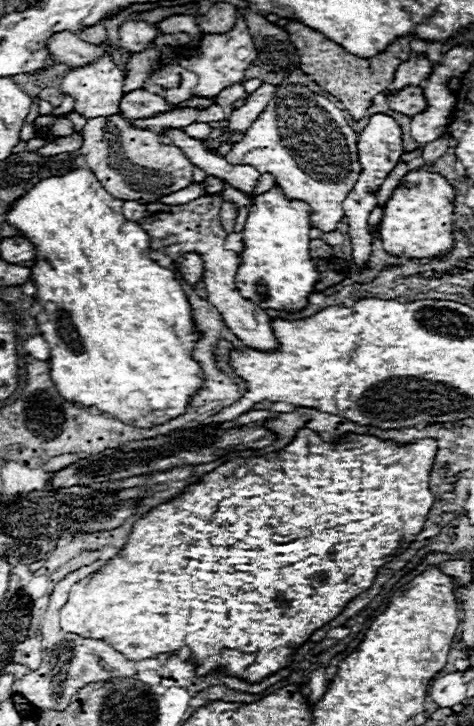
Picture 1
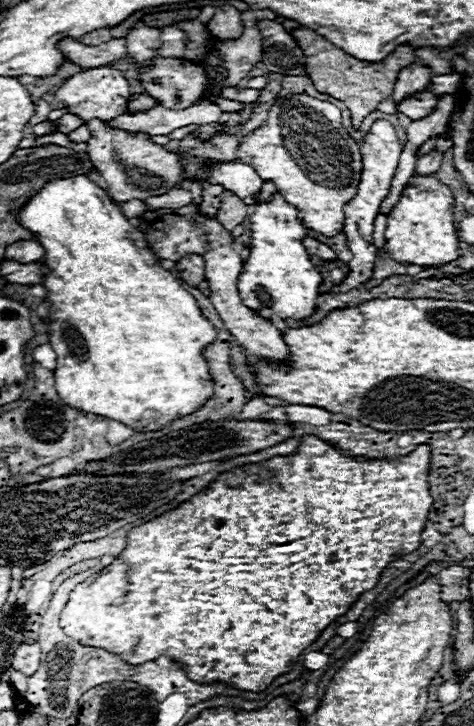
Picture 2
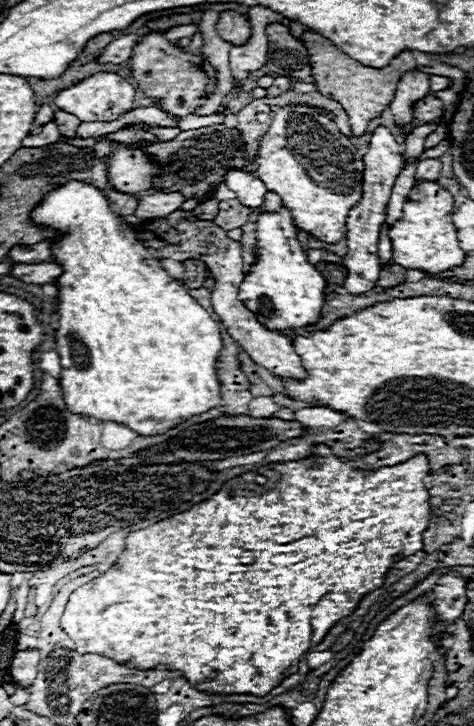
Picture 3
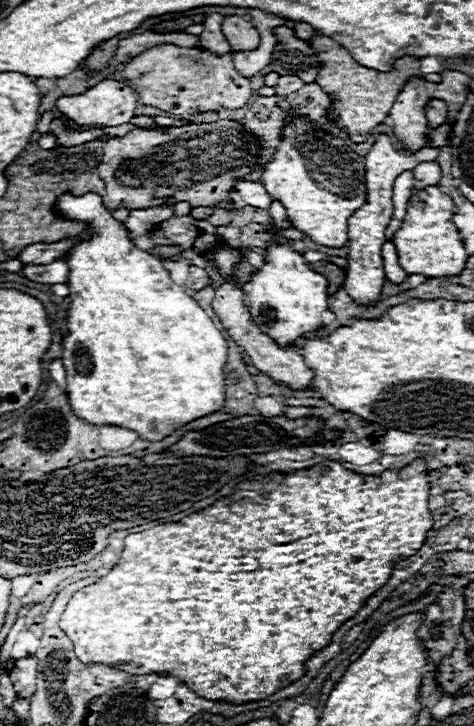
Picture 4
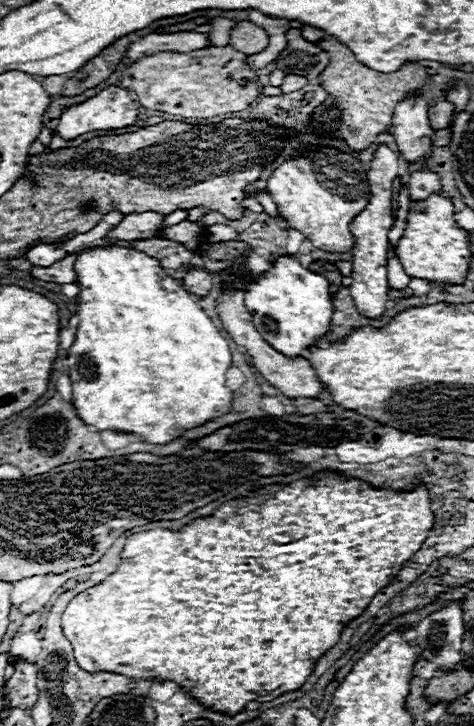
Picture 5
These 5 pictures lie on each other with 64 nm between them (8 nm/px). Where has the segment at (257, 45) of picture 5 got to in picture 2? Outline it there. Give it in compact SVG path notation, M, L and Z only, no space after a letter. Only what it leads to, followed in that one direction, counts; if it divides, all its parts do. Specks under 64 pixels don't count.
M218 6L206 28L216 38L238 38L242 32L240 12L232 6Z

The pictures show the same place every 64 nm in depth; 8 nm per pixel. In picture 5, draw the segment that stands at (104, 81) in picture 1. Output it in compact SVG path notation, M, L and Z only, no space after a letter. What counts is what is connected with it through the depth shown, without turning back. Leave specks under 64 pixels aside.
M110 84L110 86L104 86L92 98L84 100L80 104L66 106L62 110L62 116L60 116L60 122L58 122L58 134L66 140L72 140L72 138L76 138L84 132L90 132L90 130L108 130L108 128L130 126L136 118L138 118L138 106L136 106L132 94L122 86Z

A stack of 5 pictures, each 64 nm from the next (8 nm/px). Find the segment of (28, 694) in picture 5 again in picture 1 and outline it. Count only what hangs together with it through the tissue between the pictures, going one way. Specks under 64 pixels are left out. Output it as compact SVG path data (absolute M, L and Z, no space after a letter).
M36 634L36 636L20 642L16 646L14 660L22 662L30 670L36 670L40 666L40 660L42 660L42 634Z

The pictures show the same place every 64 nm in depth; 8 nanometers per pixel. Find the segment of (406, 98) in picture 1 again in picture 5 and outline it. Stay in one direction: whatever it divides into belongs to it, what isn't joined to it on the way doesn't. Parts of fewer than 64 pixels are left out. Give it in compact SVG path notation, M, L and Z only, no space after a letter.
M446 100L436 102L434 106L430 106L428 118L430 118L430 124L434 124L434 130L450 128L452 126L452 112L454 112L454 106Z

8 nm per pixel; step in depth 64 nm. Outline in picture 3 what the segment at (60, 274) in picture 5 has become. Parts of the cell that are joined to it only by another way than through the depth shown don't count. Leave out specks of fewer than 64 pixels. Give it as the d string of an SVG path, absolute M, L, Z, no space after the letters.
M40 262L40 264L14 264L10 268L10 276L28 282L28 284L50 284L54 278L60 276L60 266L54 262Z

